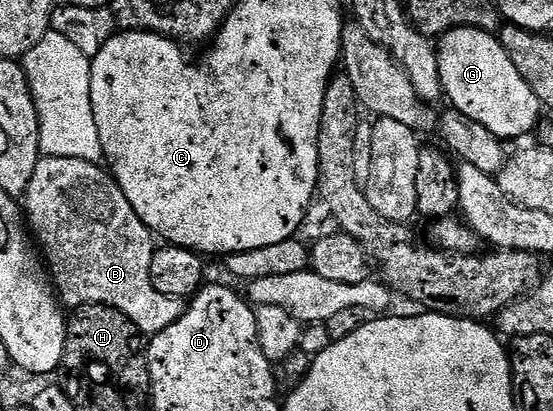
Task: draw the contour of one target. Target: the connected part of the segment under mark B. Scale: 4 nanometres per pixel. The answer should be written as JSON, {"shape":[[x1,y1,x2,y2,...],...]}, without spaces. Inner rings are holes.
{"shape":[[39,157,36,172,32,172,32,180,24,195,24,218,48,267,52,285,63,307,111,306,113,310,124,312,124,316,128,316,128,320,136,324,139,335,142,336,164,332,168,324,176,324,176,320,180,320,182,313,188,309,183,299,156,292,152,284,155,235,151,234,144,220,136,216,136,208,128,204,128,196,124,196,113,174,99,163,71,158]]}

